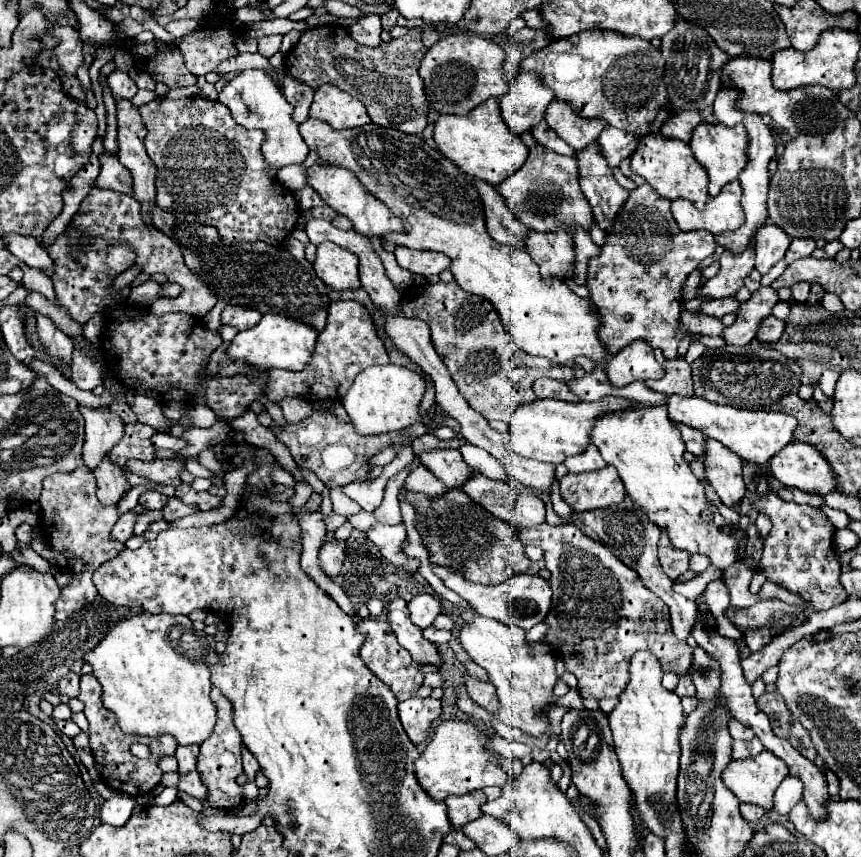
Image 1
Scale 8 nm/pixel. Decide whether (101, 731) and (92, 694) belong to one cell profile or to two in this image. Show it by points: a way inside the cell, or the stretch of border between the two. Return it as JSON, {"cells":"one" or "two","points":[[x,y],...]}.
{"cells":"one","points":[[92,713]]}

